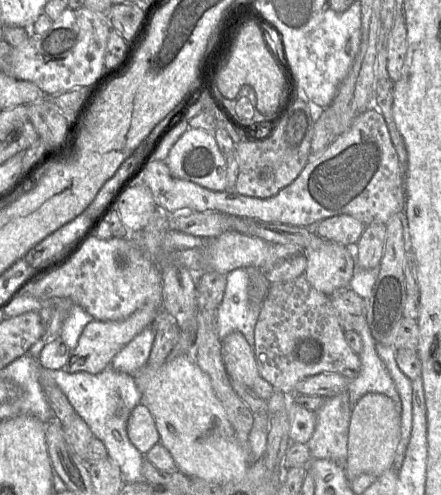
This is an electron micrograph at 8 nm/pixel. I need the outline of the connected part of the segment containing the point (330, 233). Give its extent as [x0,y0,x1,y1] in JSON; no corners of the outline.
[314,214,365,245]

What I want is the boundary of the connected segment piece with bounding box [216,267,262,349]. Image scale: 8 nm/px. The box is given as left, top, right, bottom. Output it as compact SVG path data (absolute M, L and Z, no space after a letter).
M241 267L227 273L224 296L216 309L217 333L222 341L229 333L238 331L243 334L249 345L254 346L254 329L259 316L261 304L254 303L249 297L249 267Z

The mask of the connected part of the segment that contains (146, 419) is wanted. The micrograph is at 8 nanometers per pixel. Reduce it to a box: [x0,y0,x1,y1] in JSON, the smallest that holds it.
[127,402,159,455]

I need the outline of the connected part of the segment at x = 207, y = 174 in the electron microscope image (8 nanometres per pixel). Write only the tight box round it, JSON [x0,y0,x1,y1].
[165,128,227,191]

